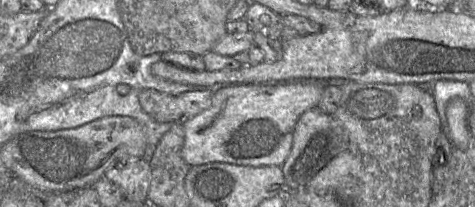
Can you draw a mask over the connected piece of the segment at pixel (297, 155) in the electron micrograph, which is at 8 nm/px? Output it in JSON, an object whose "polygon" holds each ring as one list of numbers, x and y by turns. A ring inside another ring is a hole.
{"polygon":[[318,107,305,111,296,123,290,153,281,165,285,191,305,190,312,178,348,146,348,133,331,115]]}

